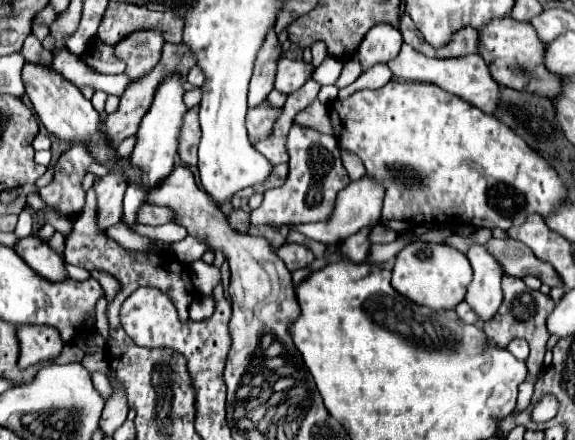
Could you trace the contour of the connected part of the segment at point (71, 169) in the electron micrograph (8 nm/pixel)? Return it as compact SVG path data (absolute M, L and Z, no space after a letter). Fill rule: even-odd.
M77 143L71 145L71 149L65 151L55 163L55 179L51 185L39 189L41 199L57 207L65 217L75 219L85 205L81 179L87 173L89 163L93 163L93 159L87 155L87 149Z

